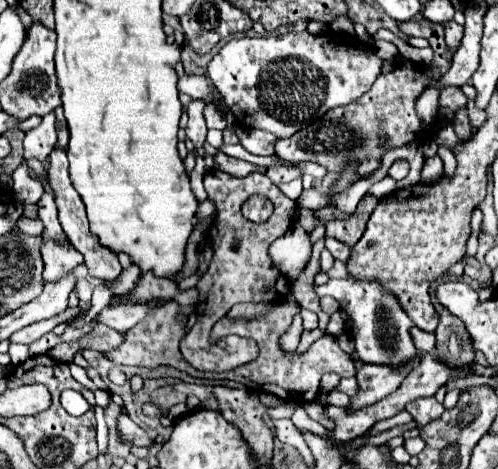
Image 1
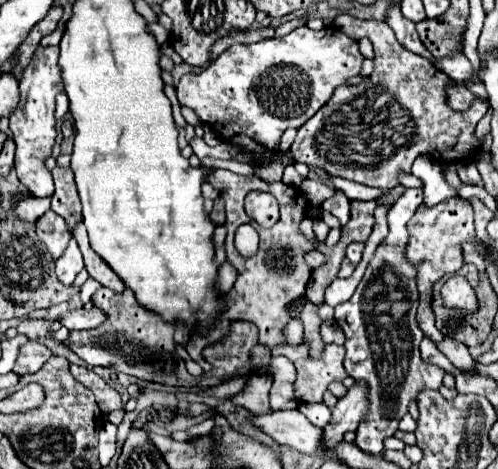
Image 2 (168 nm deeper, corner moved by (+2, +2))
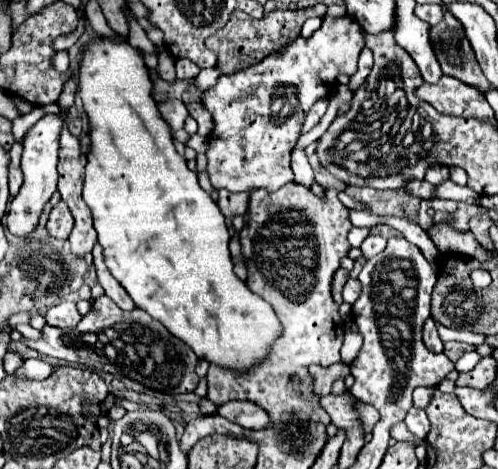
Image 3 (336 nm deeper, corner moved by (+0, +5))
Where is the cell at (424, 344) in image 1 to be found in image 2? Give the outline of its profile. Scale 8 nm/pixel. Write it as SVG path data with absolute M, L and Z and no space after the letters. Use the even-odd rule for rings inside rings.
M447 336L443 344L437 344L437 348L449 358L449 362L451 362L455 368L459 368L459 370L463 370L463 372L469 372L469 374L473 374L473 370L477 370L477 368L475 368L475 360L471 358L469 350L467 350L461 342L457 342L455 338L449 338L449 336Z

